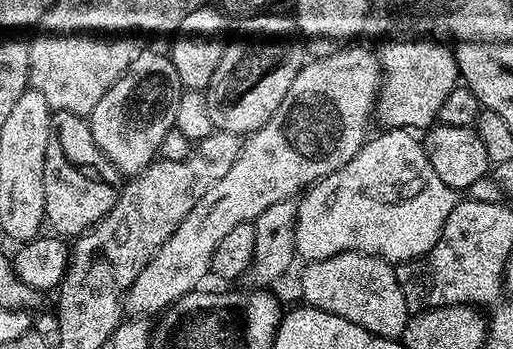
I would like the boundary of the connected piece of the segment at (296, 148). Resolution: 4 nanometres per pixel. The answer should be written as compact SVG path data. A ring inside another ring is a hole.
M360 43L337 48L340 49L337 53L328 53L317 61L309 60L300 68L294 83L290 83L290 91L286 91L286 99L278 103L278 111L274 111L264 126L245 140L234 167L230 167L230 171L226 171L226 175L222 175L222 179L218 179L218 183L214 183L214 187L210 187L210 191L206 191L206 195L194 203L194 211L190 211L190 215L178 223L178 231L174 231L174 235L162 243L154 259L150 259L150 263L138 271L138 279L134 279L128 288L126 309L129 314L151 318L151 313L159 315L182 299L182 295L201 288L203 281L200 280L209 276L219 241L233 227L238 227L238 223L255 222L256 217L266 211L266 207L274 207L274 203L295 198L301 191L315 185L323 177L329 177L350 163L354 155L358 155L370 136L368 124L374 121L376 94L380 91L382 74L379 56L373 50L371 53L356 44Z

